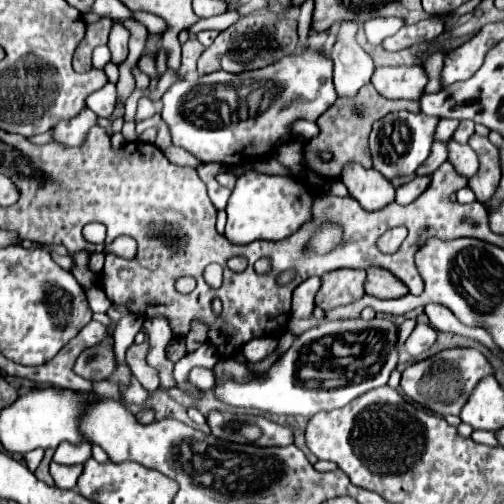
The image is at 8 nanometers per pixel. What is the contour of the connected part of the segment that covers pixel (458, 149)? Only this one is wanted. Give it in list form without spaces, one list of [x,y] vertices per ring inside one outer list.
[[[456,141],[448,143],[448,161],[460,171],[460,175],[470,178],[471,174],[478,173],[480,169],[480,161],[474,149],[470,149],[470,145],[460,145]]]

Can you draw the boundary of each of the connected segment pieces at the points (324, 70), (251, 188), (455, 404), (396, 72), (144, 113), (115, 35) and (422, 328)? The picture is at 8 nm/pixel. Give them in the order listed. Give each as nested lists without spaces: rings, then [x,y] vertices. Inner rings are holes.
[[[306,49],[304,55],[284,57],[276,61],[276,65],[268,65],[252,73],[234,75],[226,71],[214,71],[210,75],[198,77],[196,81],[178,79],[162,95],[162,119],[170,129],[174,145],[190,151],[202,163],[216,161],[226,167],[236,167],[252,159],[256,161],[260,147],[276,145],[280,139],[290,139],[288,127],[292,121],[296,119],[316,121],[328,107],[334,105],[336,99],[338,95],[332,83],[332,61],[320,55],[318,51]]]
[[[244,167],[244,173],[238,177],[232,197],[226,205],[228,223],[226,237],[232,243],[252,243],[256,239],[284,239],[300,229],[304,221],[310,219],[312,193],[302,189],[292,177],[272,177],[262,175],[254,167]]]
[[[448,349],[440,351],[434,357],[408,365],[402,373],[402,391],[422,407],[438,413],[438,415],[458,415],[468,393],[474,389],[480,377],[492,375],[492,367],[486,357],[476,349]]]
[[[420,65],[414,67],[378,67],[372,85],[386,99],[416,99],[422,95],[428,77]]]
[[[144,97],[144,99],[138,101],[138,113],[136,113],[136,119],[140,121],[140,119],[146,119],[146,117],[152,117],[152,115],[156,113],[156,109],[158,109],[158,105],[156,105],[150,97]]]
[[[114,23],[112,29],[110,29],[110,37],[108,37],[108,47],[112,51],[112,63],[120,65],[126,59],[128,39],[130,39],[130,31],[124,25]]]
[[[416,325],[416,329],[412,331],[412,335],[406,341],[406,351],[412,357],[416,357],[416,355],[428,351],[434,343],[436,343],[436,329],[432,329],[428,325]]]

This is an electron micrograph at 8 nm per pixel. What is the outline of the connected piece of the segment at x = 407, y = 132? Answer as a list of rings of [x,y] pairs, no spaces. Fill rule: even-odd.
[[[398,111],[388,113],[386,117],[378,119],[372,125],[370,133],[370,153],[374,169],[380,171],[386,179],[394,179],[396,175],[414,175],[416,169],[428,159],[430,147],[434,141],[438,117],[430,117],[424,113],[410,113],[410,111]]]

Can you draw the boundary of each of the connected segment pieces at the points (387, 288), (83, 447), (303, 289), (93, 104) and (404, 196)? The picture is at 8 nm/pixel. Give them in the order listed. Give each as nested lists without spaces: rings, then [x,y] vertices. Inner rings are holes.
[[[368,269],[366,273],[368,273],[368,277],[364,283],[364,289],[372,297],[398,299],[408,293],[408,289],[404,289],[404,283],[396,281],[396,277],[392,277],[392,273],[384,273],[384,269]]]
[[[62,443],[54,453],[54,461],[64,463],[64,465],[84,463],[86,459],[90,459],[90,445],[88,443],[80,443],[80,445]]]
[[[310,277],[294,289],[291,302],[292,317],[310,317],[314,309],[314,297],[320,289],[320,277]]]
[[[106,83],[102,89],[94,91],[88,99],[86,105],[98,115],[98,117],[109,118],[114,113],[116,107],[116,85],[114,83]]]
[[[414,177],[410,183],[402,185],[396,189],[396,203],[400,205],[410,205],[412,201],[416,201],[424,191],[426,187],[430,185],[430,179],[428,177]]]

